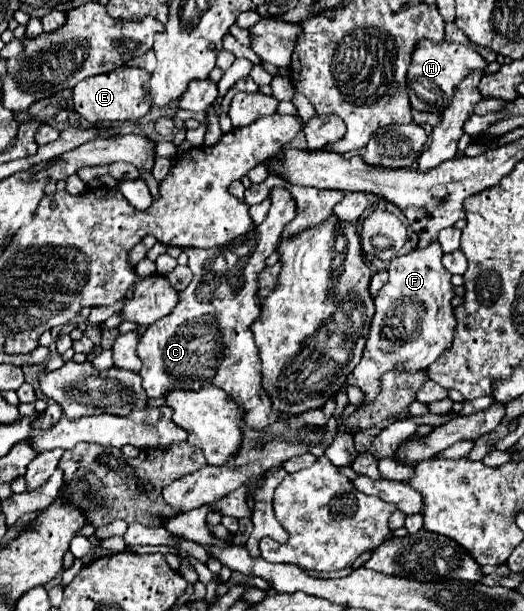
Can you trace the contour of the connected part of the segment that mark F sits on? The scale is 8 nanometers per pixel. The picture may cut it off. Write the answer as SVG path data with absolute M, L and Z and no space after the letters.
M431 242L425 248L415 248L405 256L391 260L387 272L387 284L375 296L375 318L371 322L367 346L357 368L347 376L341 392L349 386L361 390L361 406L373 402L381 392L381 376L385 372L417 372L431 366L449 346L455 332L453 318L453 286L451 274L441 264L443 250L439 242Z

